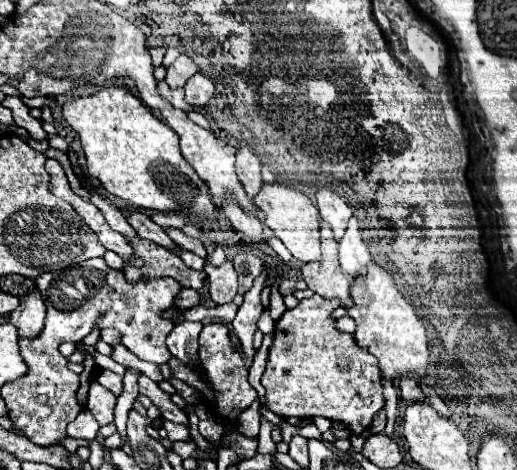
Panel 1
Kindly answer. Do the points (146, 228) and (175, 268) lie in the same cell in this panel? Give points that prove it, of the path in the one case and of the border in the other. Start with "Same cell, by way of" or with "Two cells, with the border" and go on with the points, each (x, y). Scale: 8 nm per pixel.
Two cells, with the border (137, 236), (142, 239), (149, 239), (153, 241), (153, 244), (158, 244), (160, 247), (168, 249), (170, 253), (180, 256)

